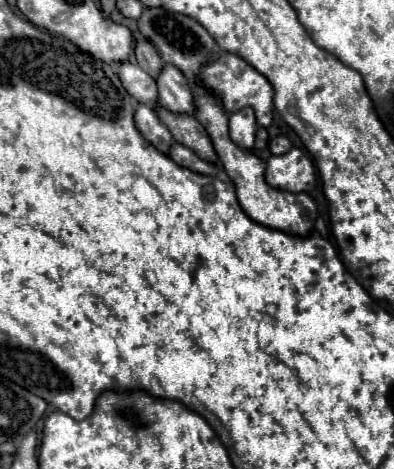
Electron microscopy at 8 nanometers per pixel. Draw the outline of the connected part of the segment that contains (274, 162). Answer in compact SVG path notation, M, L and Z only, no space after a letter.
M292 148L282 156L272 156L266 162L266 182L276 190L312 192L316 186L314 166L300 148Z

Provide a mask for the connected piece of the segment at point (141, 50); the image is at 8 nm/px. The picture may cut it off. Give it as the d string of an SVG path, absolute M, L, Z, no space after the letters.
M138 40L138 44L136 44L136 60L154 80L158 78L162 66L164 66L162 58L156 54L154 46L148 40Z

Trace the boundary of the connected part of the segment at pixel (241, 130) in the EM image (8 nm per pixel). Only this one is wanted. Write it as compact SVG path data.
M244 108L236 114L230 116L230 138L236 146L240 146L242 150L250 150L254 146L254 136L256 136L256 118L252 108Z

